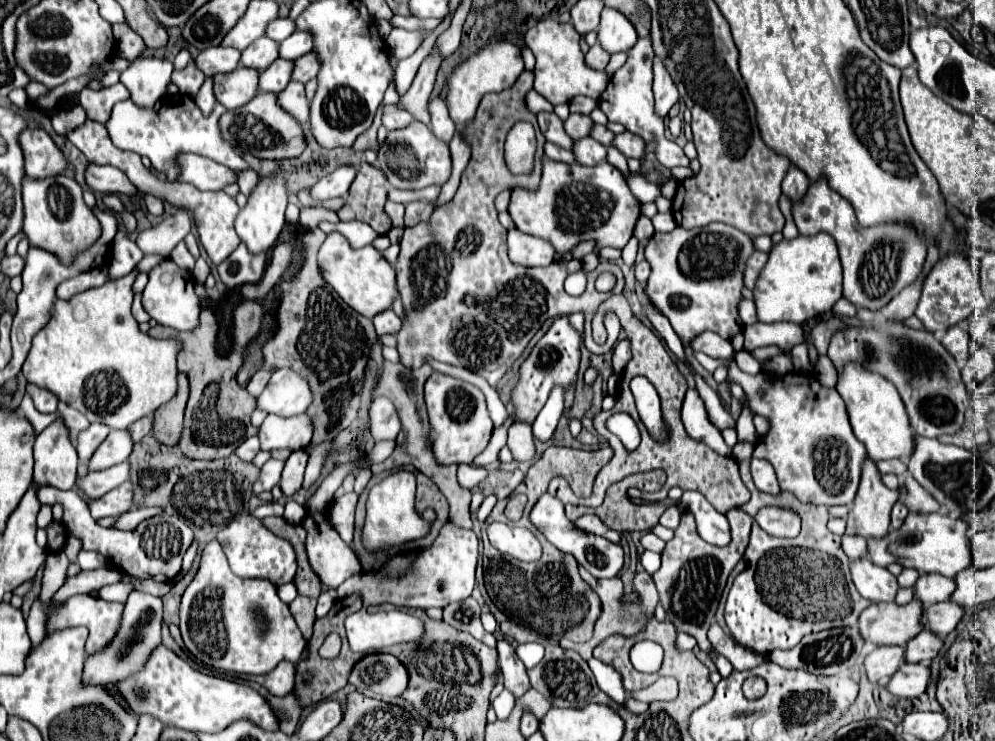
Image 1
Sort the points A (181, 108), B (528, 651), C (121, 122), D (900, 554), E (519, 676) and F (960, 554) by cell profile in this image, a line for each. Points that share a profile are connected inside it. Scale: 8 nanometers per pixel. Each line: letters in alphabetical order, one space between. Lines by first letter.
A C
B
D F
E

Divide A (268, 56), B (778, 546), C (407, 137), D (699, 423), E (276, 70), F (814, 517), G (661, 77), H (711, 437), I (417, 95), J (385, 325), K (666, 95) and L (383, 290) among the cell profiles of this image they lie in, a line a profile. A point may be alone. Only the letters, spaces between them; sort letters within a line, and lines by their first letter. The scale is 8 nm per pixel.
A
B F
C
D H
E
G K
I
J
L

